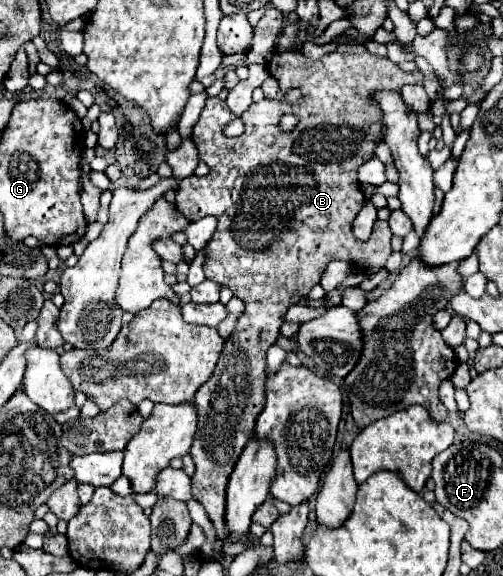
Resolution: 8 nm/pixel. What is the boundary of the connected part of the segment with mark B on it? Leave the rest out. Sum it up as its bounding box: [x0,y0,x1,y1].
[177,22,425,538]

